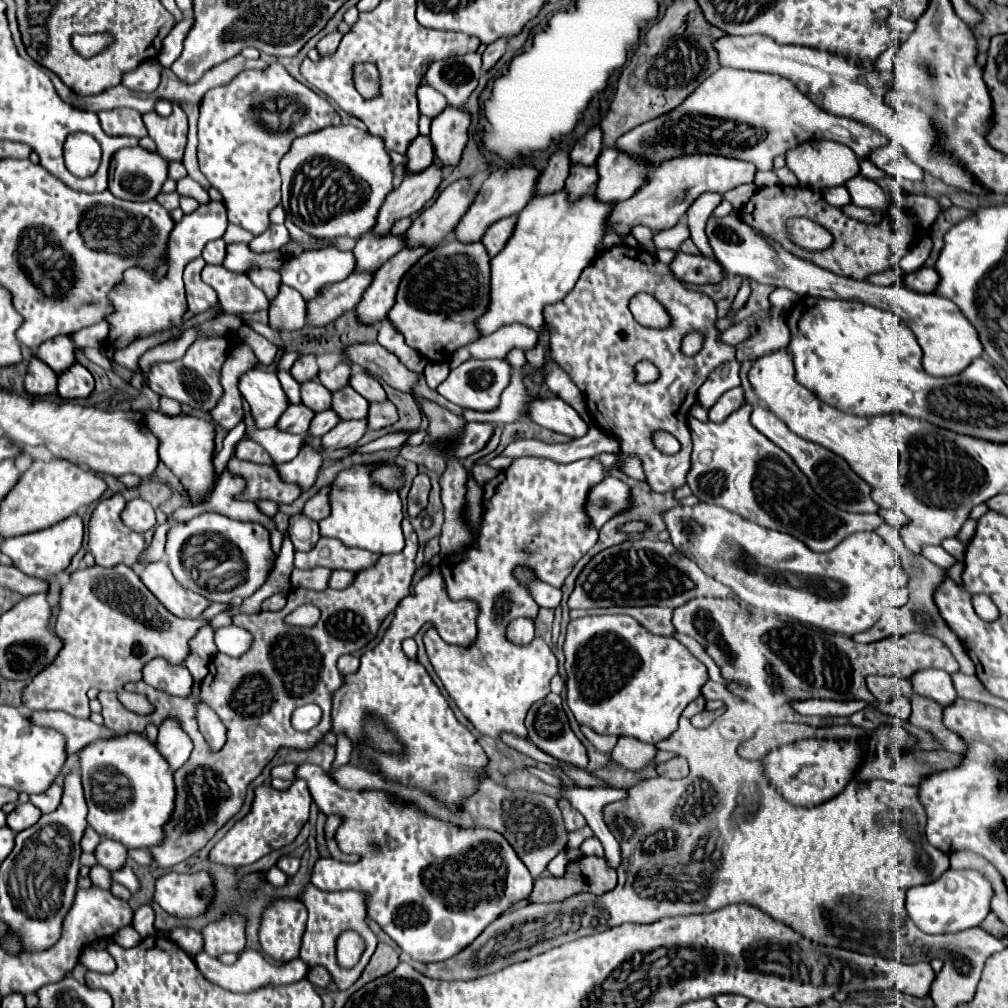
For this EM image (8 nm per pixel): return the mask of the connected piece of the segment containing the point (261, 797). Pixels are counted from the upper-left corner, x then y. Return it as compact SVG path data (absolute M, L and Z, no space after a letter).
M292 782L288 790L274 790L272 786L258 786L254 792L250 812L240 818L226 836L210 850L208 860L224 866L248 866L260 860L262 856L284 848L286 844L294 842L298 832L302 830L310 817L310 790L306 782Z

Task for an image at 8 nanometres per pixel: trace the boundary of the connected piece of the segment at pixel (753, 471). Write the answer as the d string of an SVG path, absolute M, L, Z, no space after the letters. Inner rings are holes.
M748 404L720 424L698 422L696 418L688 420L694 444L688 486L698 500L722 506L764 528L786 532L814 552L828 552L852 532L876 530L886 522L880 514L844 512L814 494L792 458L754 430L750 424L750 412L752 406Z

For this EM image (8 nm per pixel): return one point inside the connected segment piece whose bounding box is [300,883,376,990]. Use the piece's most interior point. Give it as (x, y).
(329, 913)

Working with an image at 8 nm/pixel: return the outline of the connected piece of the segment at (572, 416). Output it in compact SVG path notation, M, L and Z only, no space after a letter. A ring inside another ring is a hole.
M550 396L538 402L532 402L528 406L528 420L532 420L538 426L544 426L552 432L566 434L572 438L584 436L588 430L588 424L578 416L578 412L568 406L558 396Z

